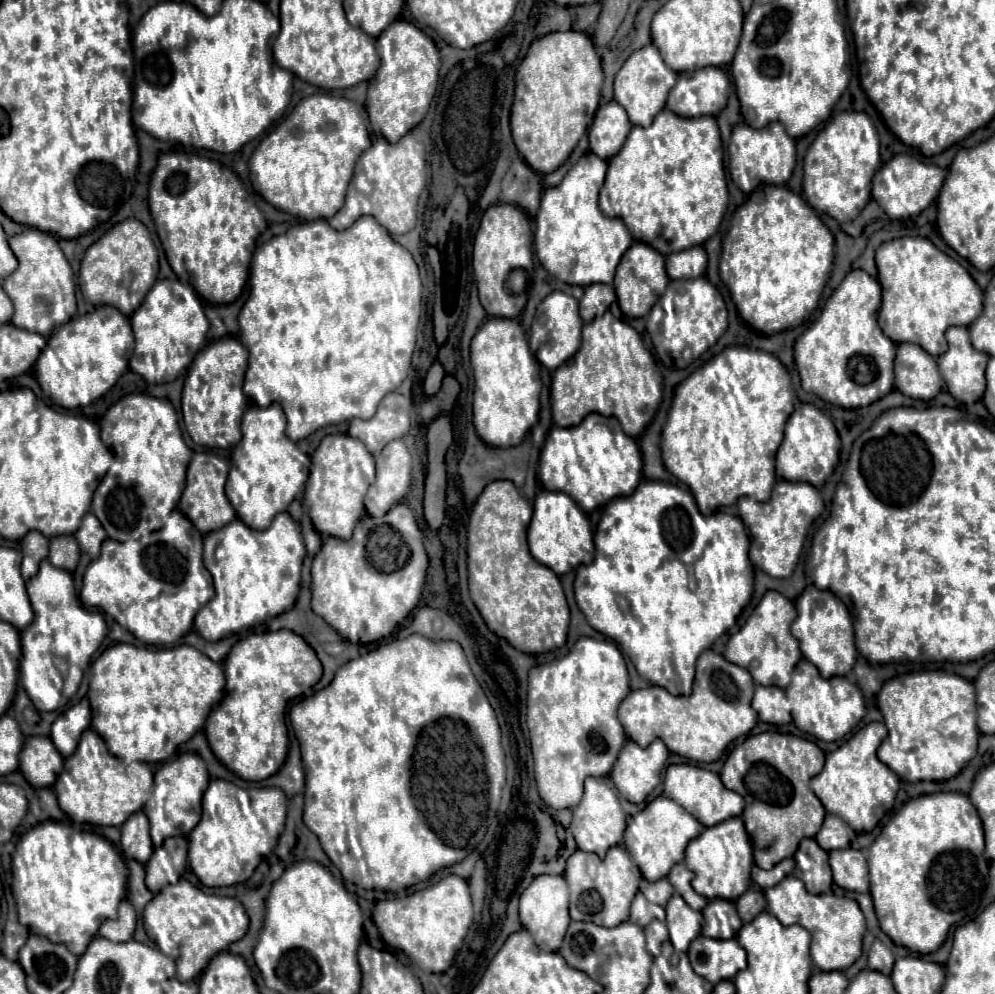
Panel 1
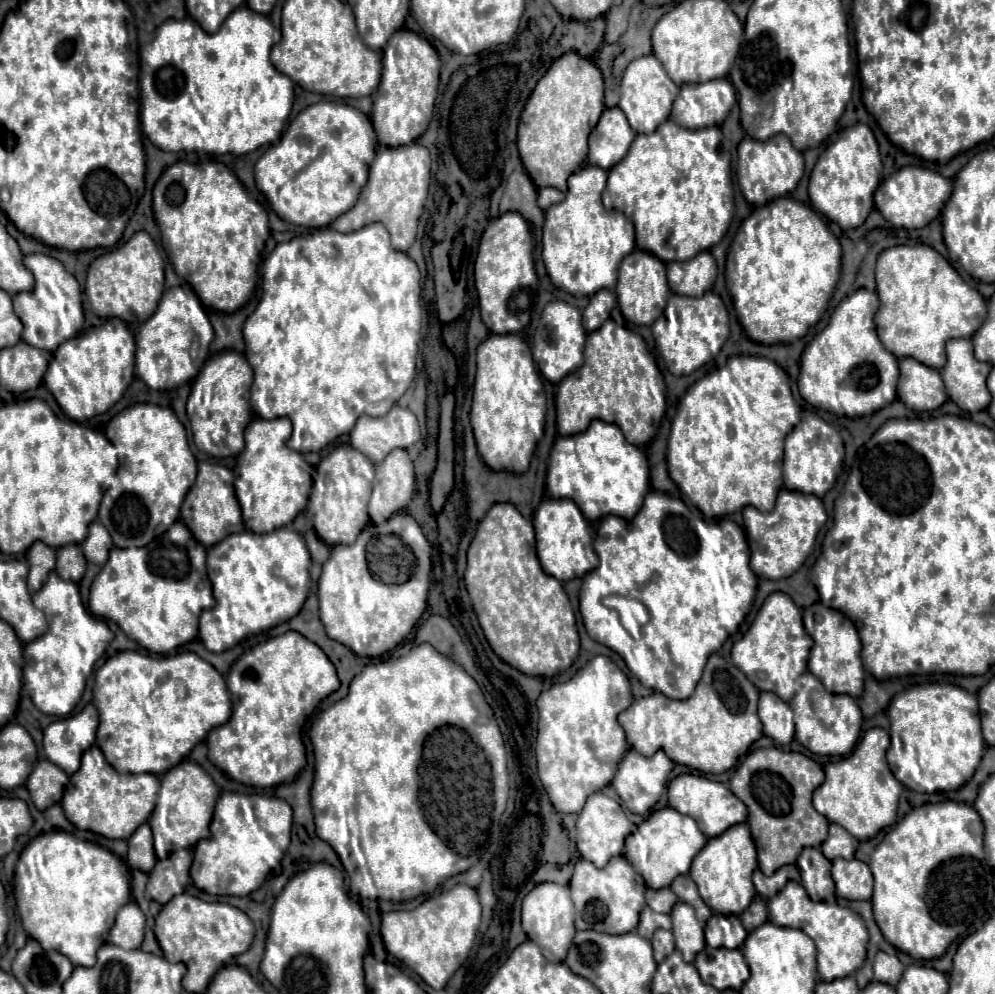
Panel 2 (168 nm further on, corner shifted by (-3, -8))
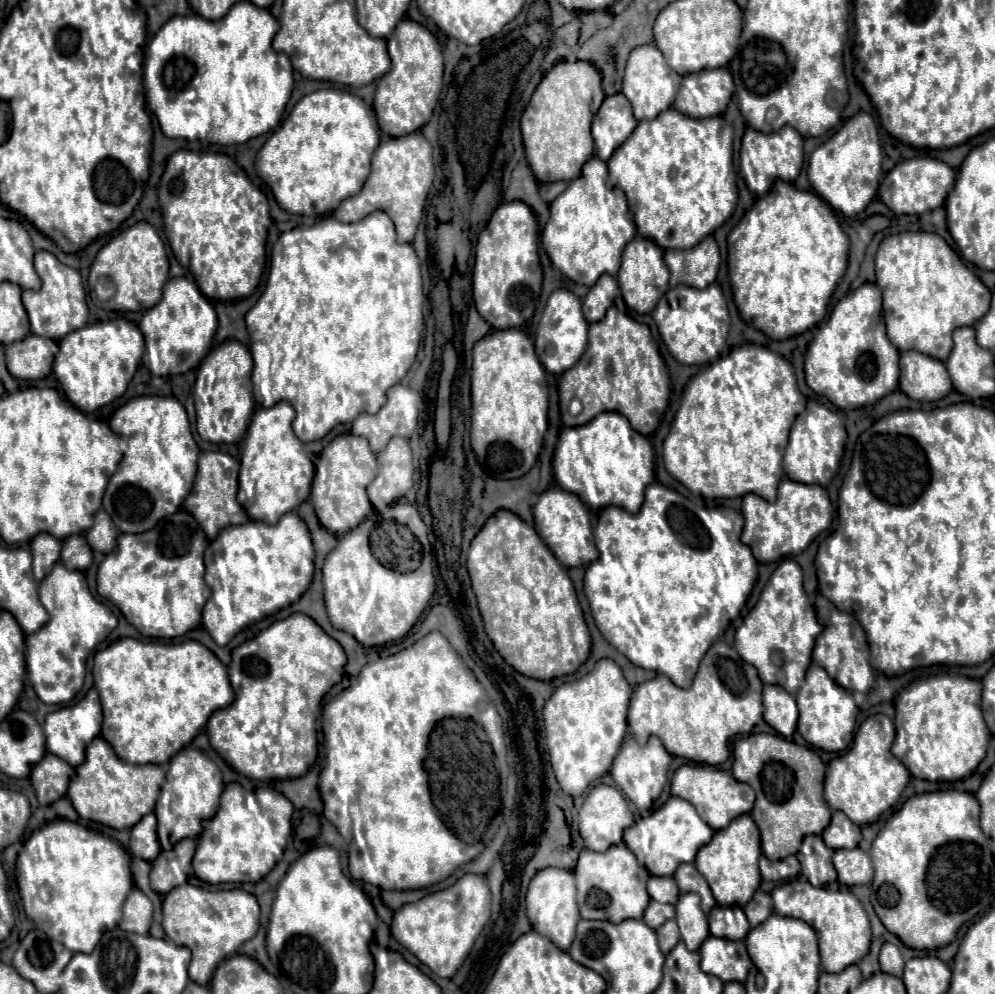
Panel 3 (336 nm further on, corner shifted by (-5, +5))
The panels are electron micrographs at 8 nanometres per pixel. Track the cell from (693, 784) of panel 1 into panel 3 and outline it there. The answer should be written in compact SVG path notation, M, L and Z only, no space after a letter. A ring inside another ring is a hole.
M706 764L680 766L672 776L672 794L682 800L688 800L696 808L698 816L714 830L726 828L730 820L750 812L754 806L754 790L750 788L750 784L742 784L734 780L730 772L724 772Z

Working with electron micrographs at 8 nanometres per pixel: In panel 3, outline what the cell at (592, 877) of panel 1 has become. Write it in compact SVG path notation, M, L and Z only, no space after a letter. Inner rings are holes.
M616 844L602 854L584 848L574 868L574 878L578 888L580 916L586 920L618 922L628 918L642 918L642 912L650 902L650 896L646 892L650 874L638 864L636 856L626 848L626 844Z

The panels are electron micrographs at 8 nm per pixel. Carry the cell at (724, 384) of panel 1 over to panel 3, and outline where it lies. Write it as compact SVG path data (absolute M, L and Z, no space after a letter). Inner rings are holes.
M742 344L703 367L684 388L680 408L664 440L664 466L690 492L708 501L731 499L744 494L758 494L764 500L776 500L776 488L784 476L782 452L785 452L790 426L798 412L806 408L806 398L798 390L792 364L756 344Z

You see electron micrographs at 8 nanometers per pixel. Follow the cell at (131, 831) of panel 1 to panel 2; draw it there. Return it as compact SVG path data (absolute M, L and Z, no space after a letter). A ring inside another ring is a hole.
M148 823L140 825L136 829L136 833L128 839L126 861L132 869L144 871L144 873L148 873L154 867L156 853L154 853L154 845L152 845L152 829L150 829Z

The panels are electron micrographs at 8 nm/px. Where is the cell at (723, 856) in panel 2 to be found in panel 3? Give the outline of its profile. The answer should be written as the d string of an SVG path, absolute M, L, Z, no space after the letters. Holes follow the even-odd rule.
M746 814L738 816L738 820L732 820L728 828L714 832L712 840L698 850L694 864L710 884L710 890L720 906L744 906L752 898L762 880L758 870L760 854L762 850L758 828L752 816Z

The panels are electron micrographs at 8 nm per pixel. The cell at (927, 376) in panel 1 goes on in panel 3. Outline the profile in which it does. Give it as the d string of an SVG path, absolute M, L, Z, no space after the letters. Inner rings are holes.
M908 350L900 354L900 390L912 400L936 402L952 390L952 384L940 360Z

